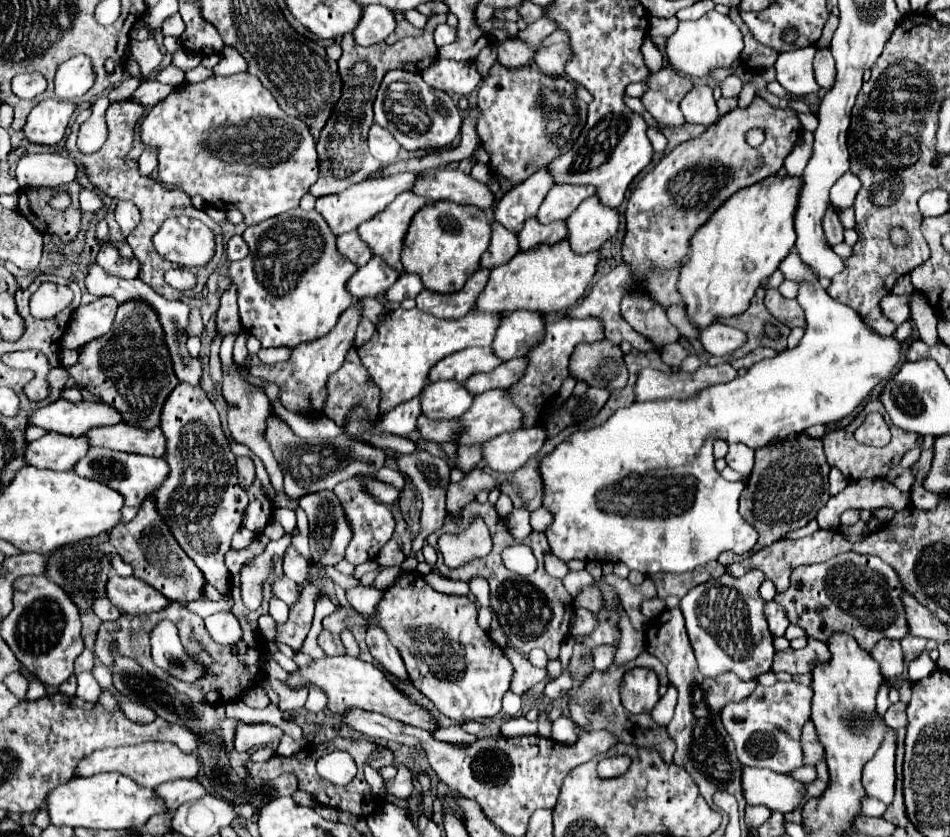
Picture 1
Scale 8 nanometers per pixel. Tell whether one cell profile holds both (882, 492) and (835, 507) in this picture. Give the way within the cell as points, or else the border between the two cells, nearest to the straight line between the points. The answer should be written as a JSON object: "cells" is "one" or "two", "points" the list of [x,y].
{"cells":"one","points":[[859,502]]}

